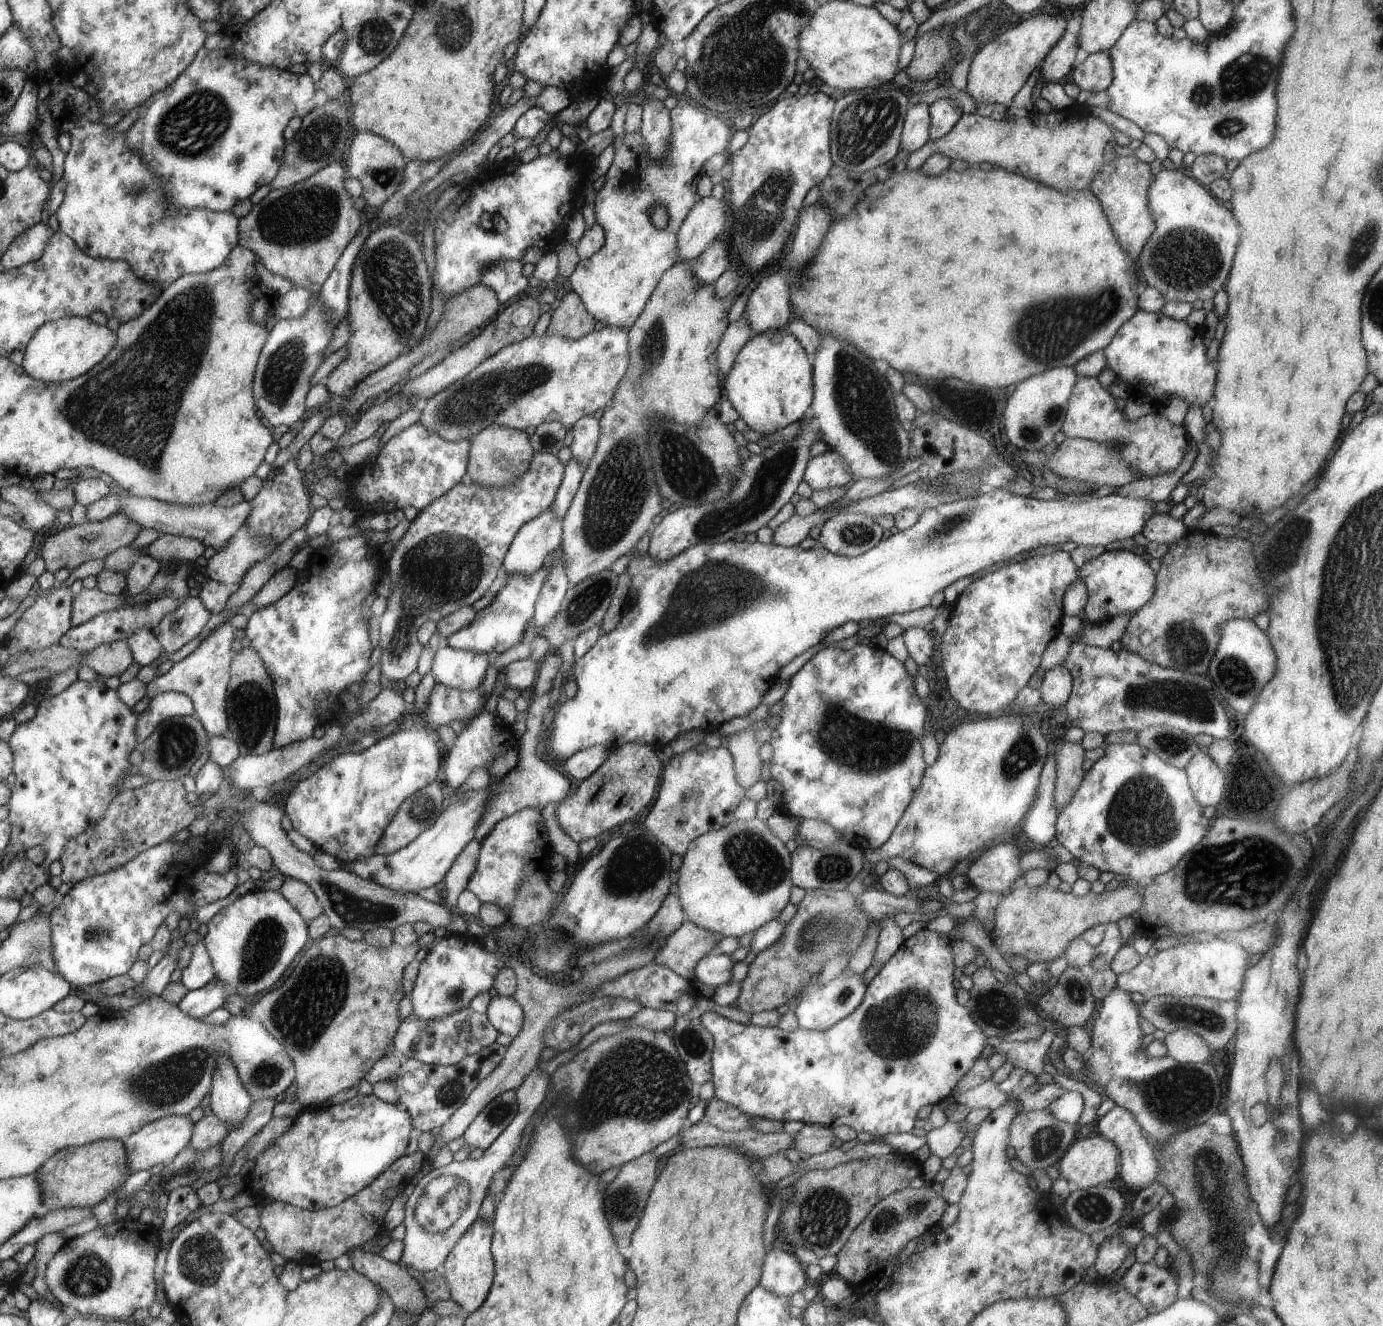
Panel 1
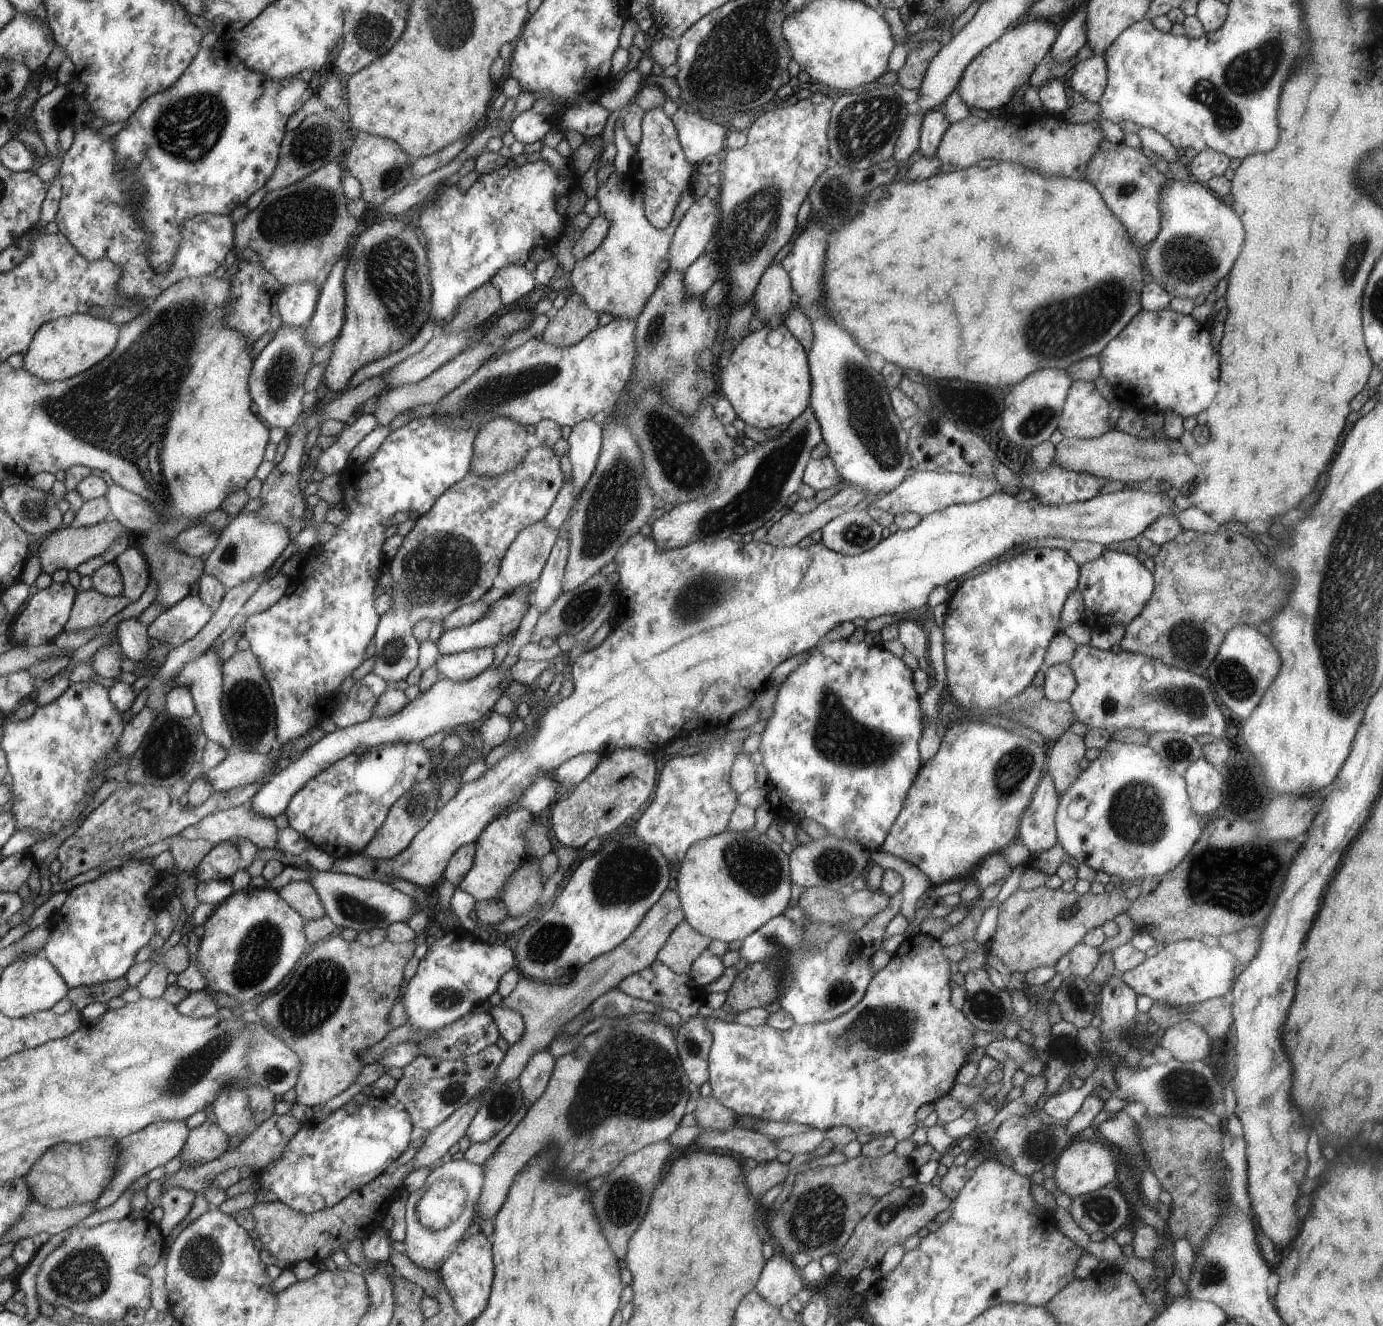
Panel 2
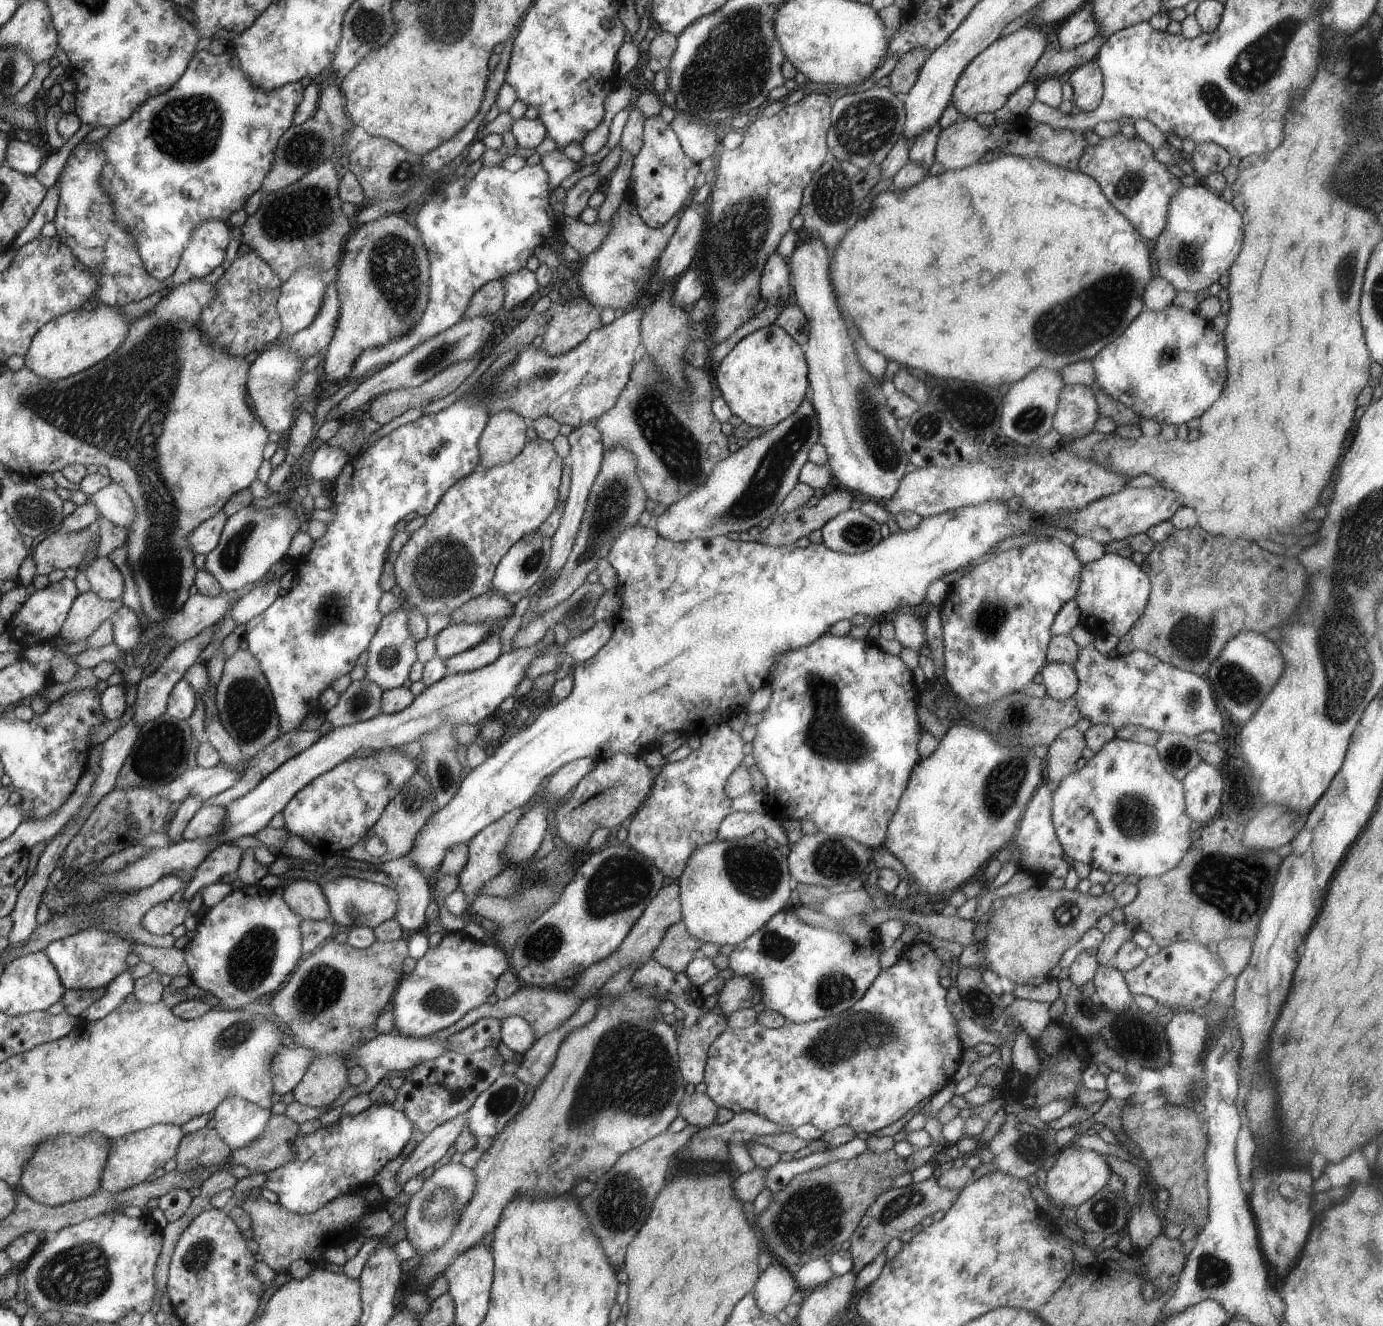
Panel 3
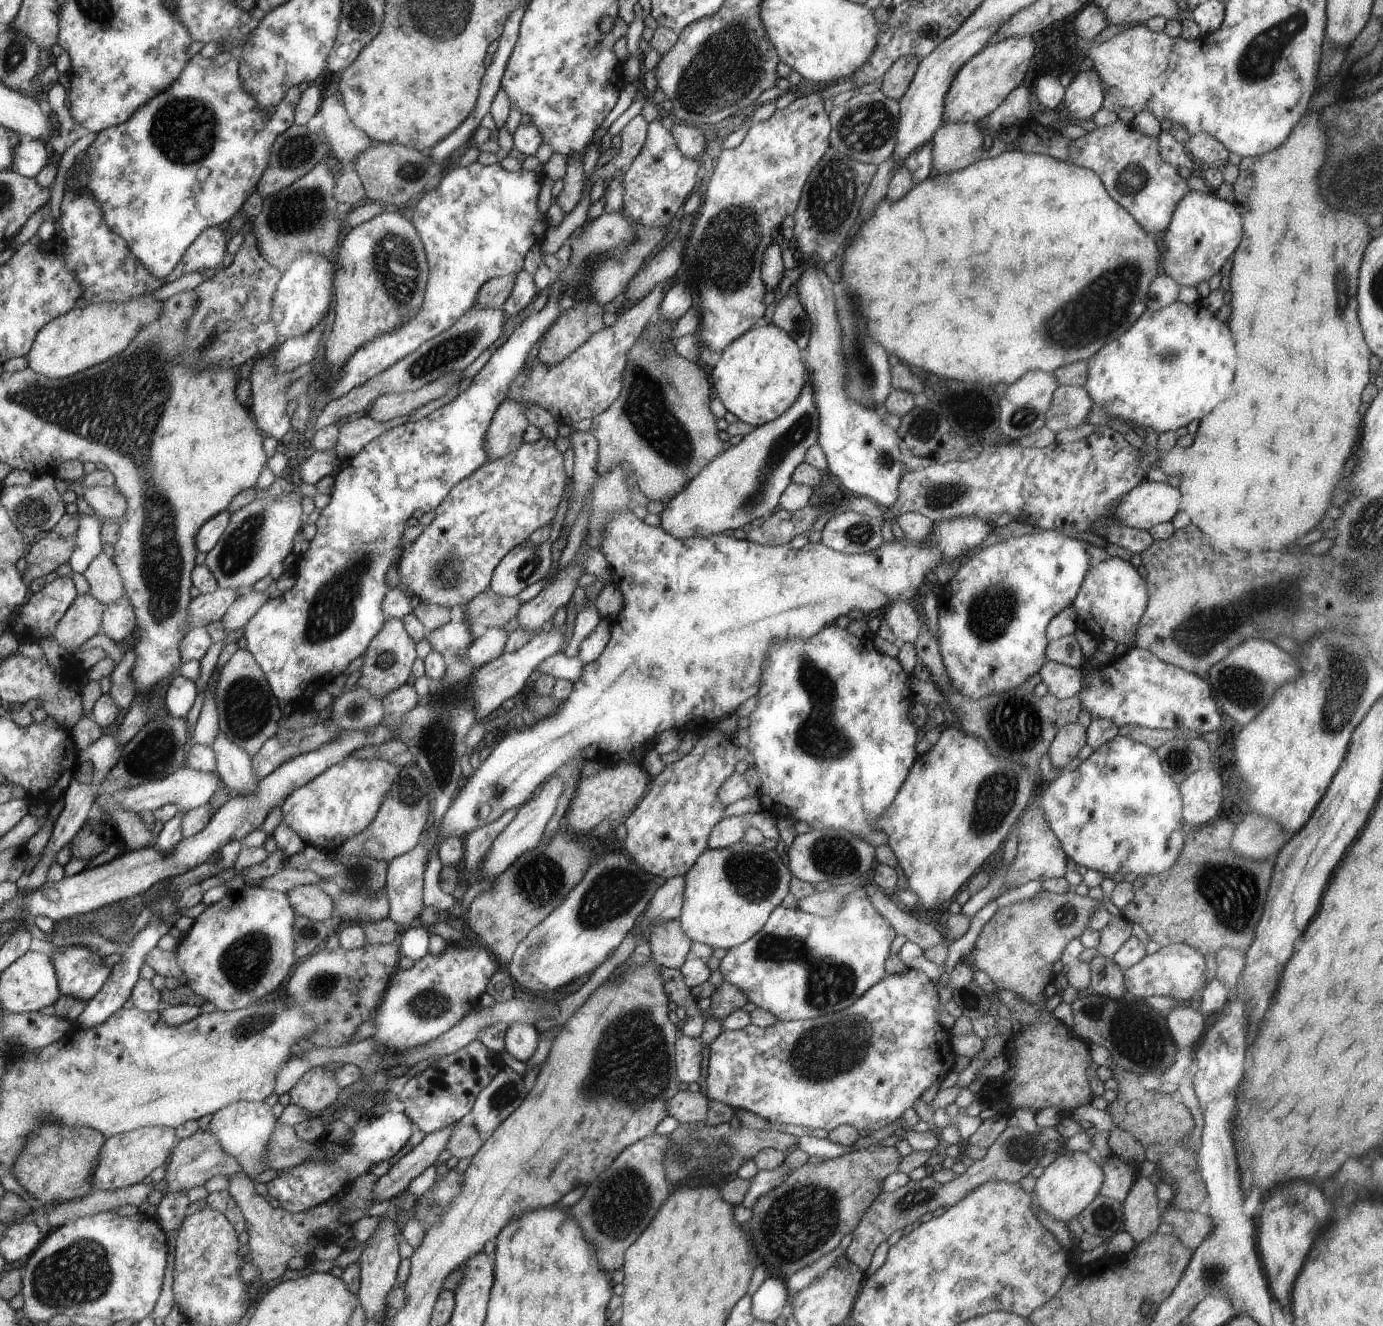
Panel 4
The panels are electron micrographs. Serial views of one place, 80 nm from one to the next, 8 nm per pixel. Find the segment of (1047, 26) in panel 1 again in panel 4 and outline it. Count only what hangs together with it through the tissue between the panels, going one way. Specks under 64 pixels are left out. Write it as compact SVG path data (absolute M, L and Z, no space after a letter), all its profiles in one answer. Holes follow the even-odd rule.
M1035 36L1018 38L1005 38L998 44L986 46L976 56L970 58L948 86L946 98L944 98L944 123L976 123L985 118L990 112L996 110L1002 102L1019 88L1032 66L1034 54L1036 54Z

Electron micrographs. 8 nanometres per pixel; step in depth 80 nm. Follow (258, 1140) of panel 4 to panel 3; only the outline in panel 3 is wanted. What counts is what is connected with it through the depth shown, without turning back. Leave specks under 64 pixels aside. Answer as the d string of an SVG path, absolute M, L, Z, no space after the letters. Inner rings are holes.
M227 1097L214 1110L215 1130L231 1151L250 1145L265 1132L272 1113L239 1097Z

